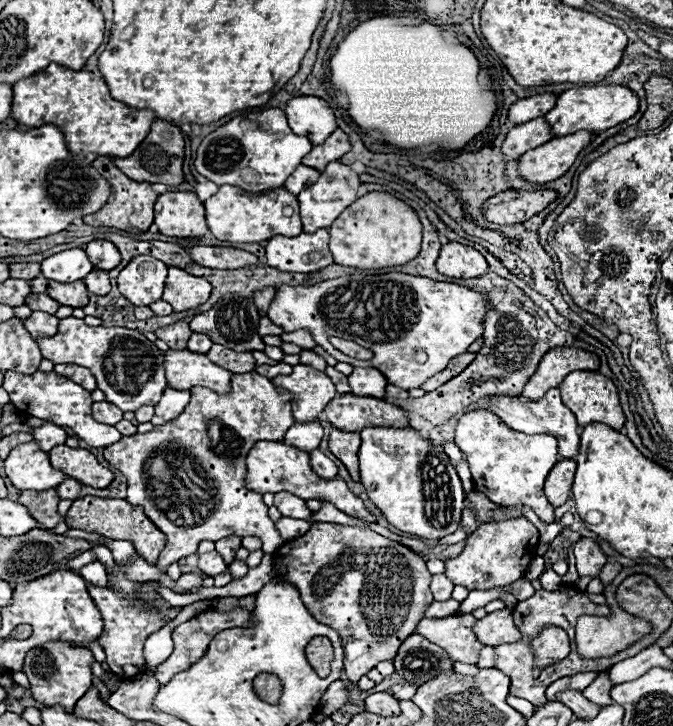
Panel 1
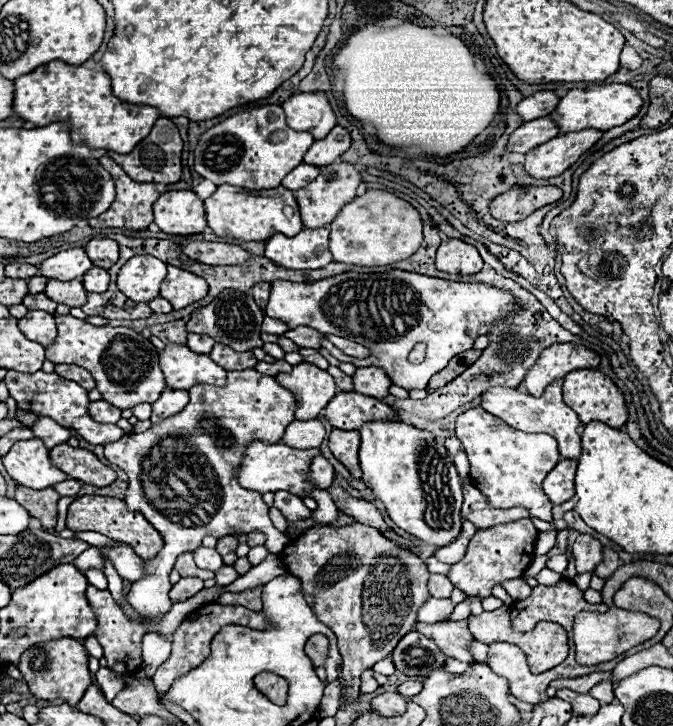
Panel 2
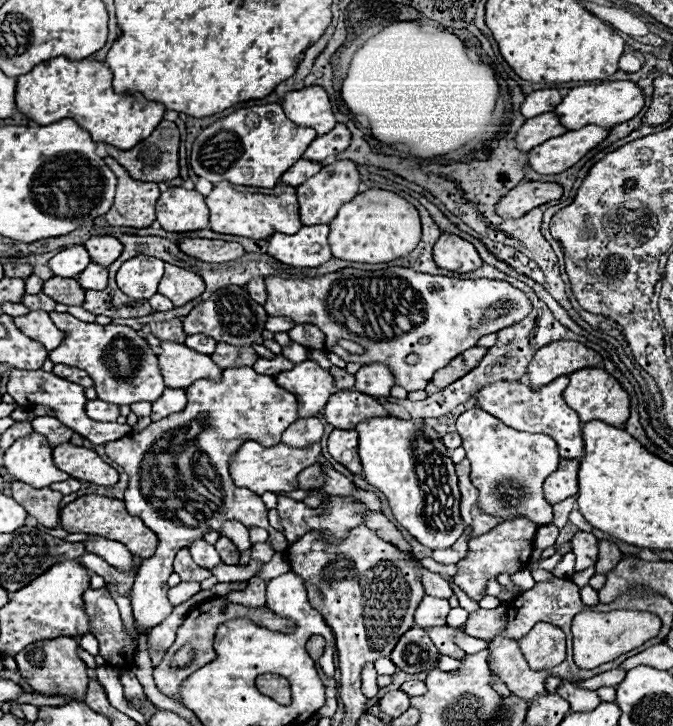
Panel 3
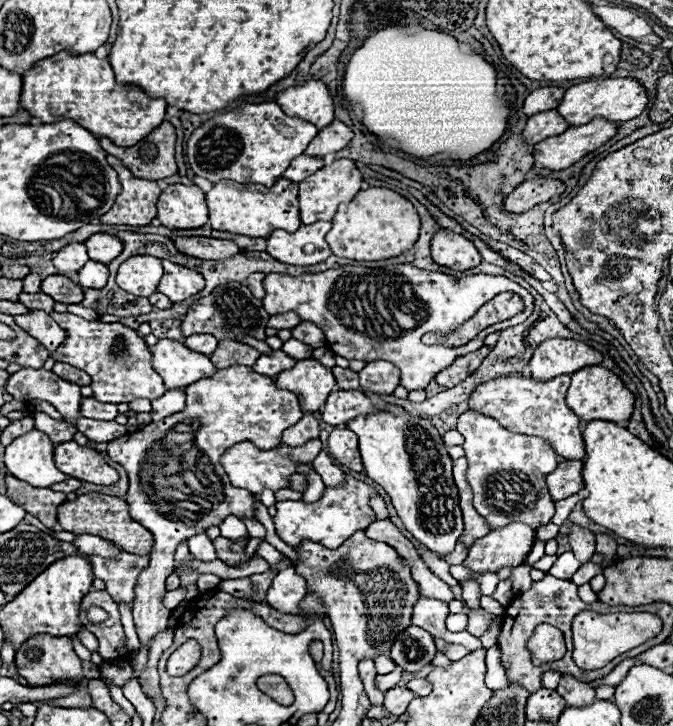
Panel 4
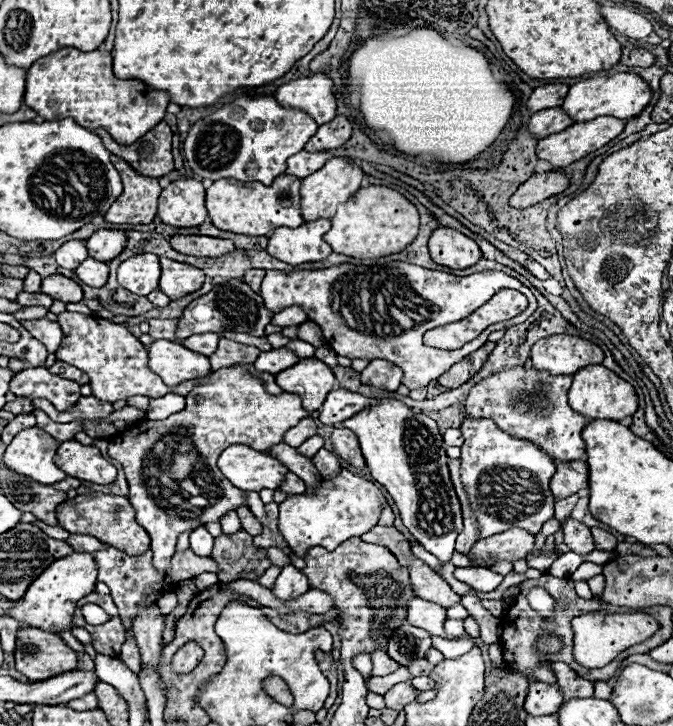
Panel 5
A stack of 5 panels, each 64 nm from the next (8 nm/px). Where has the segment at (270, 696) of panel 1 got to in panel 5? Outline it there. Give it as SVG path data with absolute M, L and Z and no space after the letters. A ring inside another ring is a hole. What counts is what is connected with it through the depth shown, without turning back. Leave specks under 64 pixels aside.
M266 678L264 682L262 682L262 686L264 686L264 690L276 700L276 702L280 702L280 704L284 704L284 706L292 706L294 704L294 698L292 698L292 694L290 694L290 690L288 690L288 686L284 684L284 680L280 680L280 678Z

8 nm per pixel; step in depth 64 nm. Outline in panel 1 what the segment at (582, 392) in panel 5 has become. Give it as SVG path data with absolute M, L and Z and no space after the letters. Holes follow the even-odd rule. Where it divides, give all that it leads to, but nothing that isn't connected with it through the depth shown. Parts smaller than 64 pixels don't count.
M574 370L564 378L564 382L558 386L562 392L562 402L576 414L578 426L586 426L590 422L604 422L614 430L620 430L624 426L624 412L620 408L620 398L616 392L614 382L598 372L592 370Z

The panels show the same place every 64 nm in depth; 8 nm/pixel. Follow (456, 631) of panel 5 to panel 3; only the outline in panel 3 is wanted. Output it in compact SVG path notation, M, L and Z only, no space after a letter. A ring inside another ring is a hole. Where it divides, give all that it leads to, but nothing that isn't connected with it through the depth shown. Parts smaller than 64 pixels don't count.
M452 608L448 614L448 626L450 628L460 628L468 620L468 612L464 608Z

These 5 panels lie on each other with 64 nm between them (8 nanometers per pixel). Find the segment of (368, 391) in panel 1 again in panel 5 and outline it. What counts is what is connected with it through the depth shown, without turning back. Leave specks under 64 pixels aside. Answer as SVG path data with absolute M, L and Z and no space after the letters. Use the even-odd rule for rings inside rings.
M376 358L362 370L362 384L394 392L402 384L402 370L388 360Z

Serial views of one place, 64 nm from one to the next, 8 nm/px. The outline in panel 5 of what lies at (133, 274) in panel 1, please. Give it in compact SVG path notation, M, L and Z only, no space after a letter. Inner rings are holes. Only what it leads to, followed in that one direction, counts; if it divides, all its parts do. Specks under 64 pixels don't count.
M156 254L132 256L124 260L118 268L118 282L138 296L148 296L152 290L156 290L158 280L160 280L160 264Z

